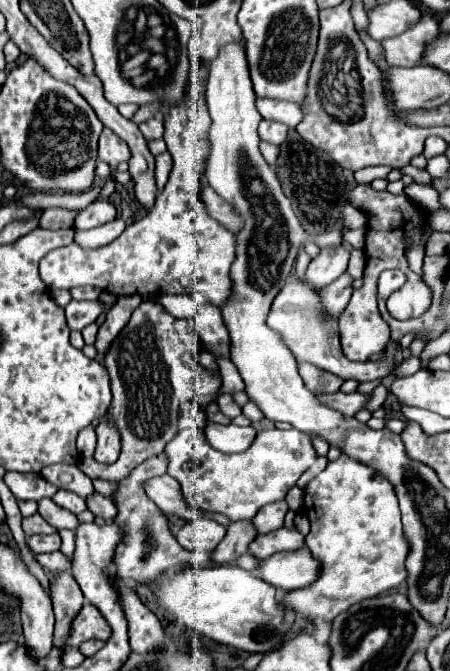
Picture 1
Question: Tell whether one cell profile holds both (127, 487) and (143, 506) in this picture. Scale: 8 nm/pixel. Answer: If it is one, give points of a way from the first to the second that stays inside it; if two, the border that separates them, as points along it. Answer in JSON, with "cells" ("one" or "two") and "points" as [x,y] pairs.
{"cells":"one","points":[[140,494]]}

